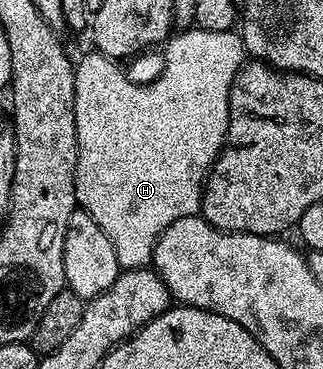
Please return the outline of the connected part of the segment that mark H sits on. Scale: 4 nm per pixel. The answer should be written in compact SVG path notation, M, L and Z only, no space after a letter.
M196 27L186 28L184 31L178 32L176 35L170 36L169 40L164 42L165 49L165 66L161 69L161 74L154 81L149 81L146 85L136 85L123 70L120 69L118 62L111 57L105 57L96 51L90 51L80 62L76 62L73 70L73 78L75 79L75 131L77 132L77 170L75 171L75 195L80 208L84 209L87 215L91 215L91 219L95 219L95 223L99 223L99 228L103 230L103 235L107 235L107 239L111 239L111 247L115 247L115 259L120 263L122 270L126 269L143 269L152 262L153 248L155 243L163 235L163 231L167 231L167 227L171 227L171 223L175 223L175 219L183 219L184 217L196 217L201 212L201 196L205 194L205 179L209 176L209 170L213 164L217 162L217 157L221 154L221 149L225 146L225 136L229 130L229 100L231 99L231 83L235 83L235 75L240 71L242 65L246 64L247 54L245 44L241 38L240 32L228 29L227 31L207 31Z

